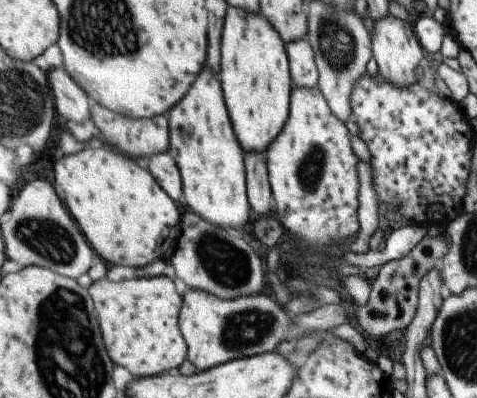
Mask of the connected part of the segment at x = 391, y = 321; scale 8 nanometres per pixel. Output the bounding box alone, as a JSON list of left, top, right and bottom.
[355,233,447,335]

